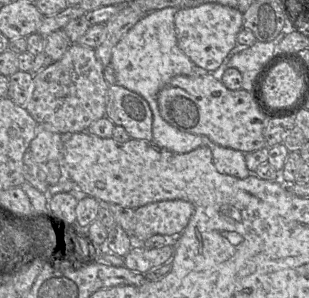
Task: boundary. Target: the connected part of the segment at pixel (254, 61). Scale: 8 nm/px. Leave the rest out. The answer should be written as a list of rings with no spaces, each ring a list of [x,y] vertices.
[[[281,32],[270,42],[256,41],[247,49],[235,54],[226,68],[235,68],[242,75],[242,89],[250,92],[252,81],[261,66],[278,50],[279,44],[286,35]]]

